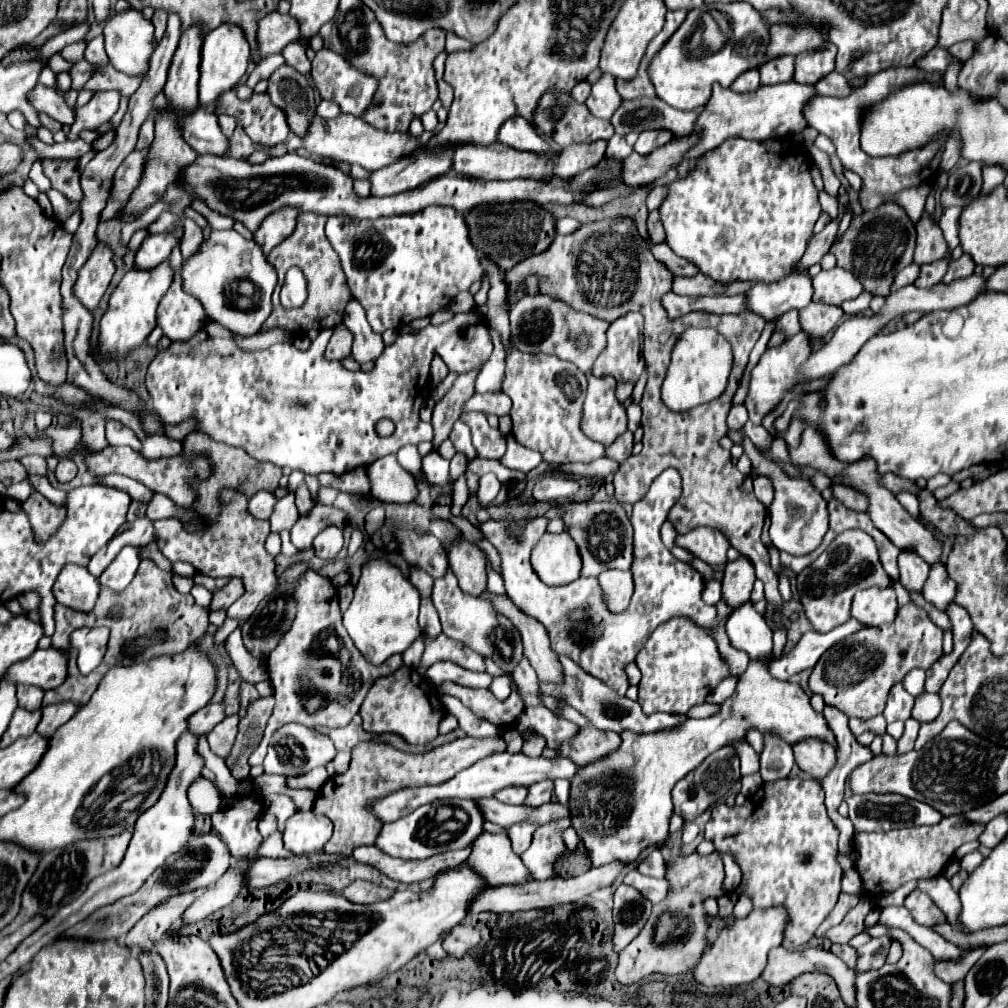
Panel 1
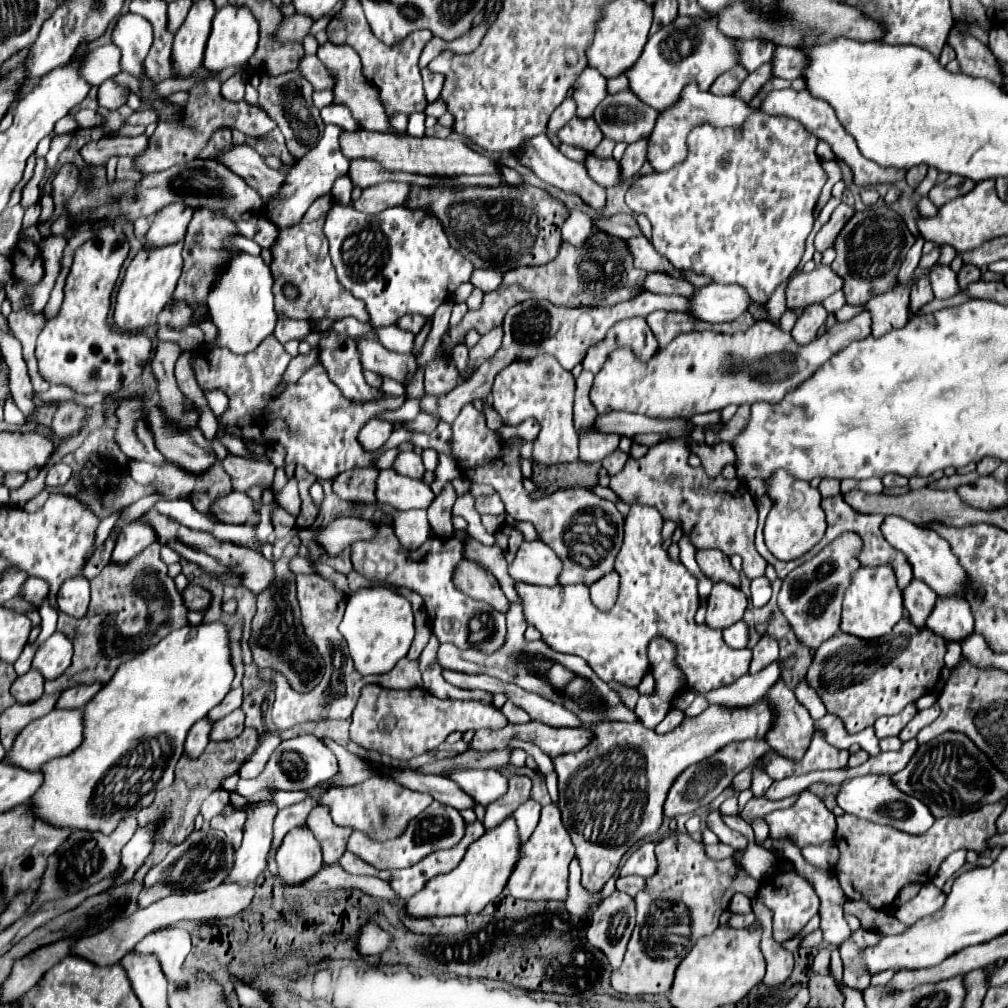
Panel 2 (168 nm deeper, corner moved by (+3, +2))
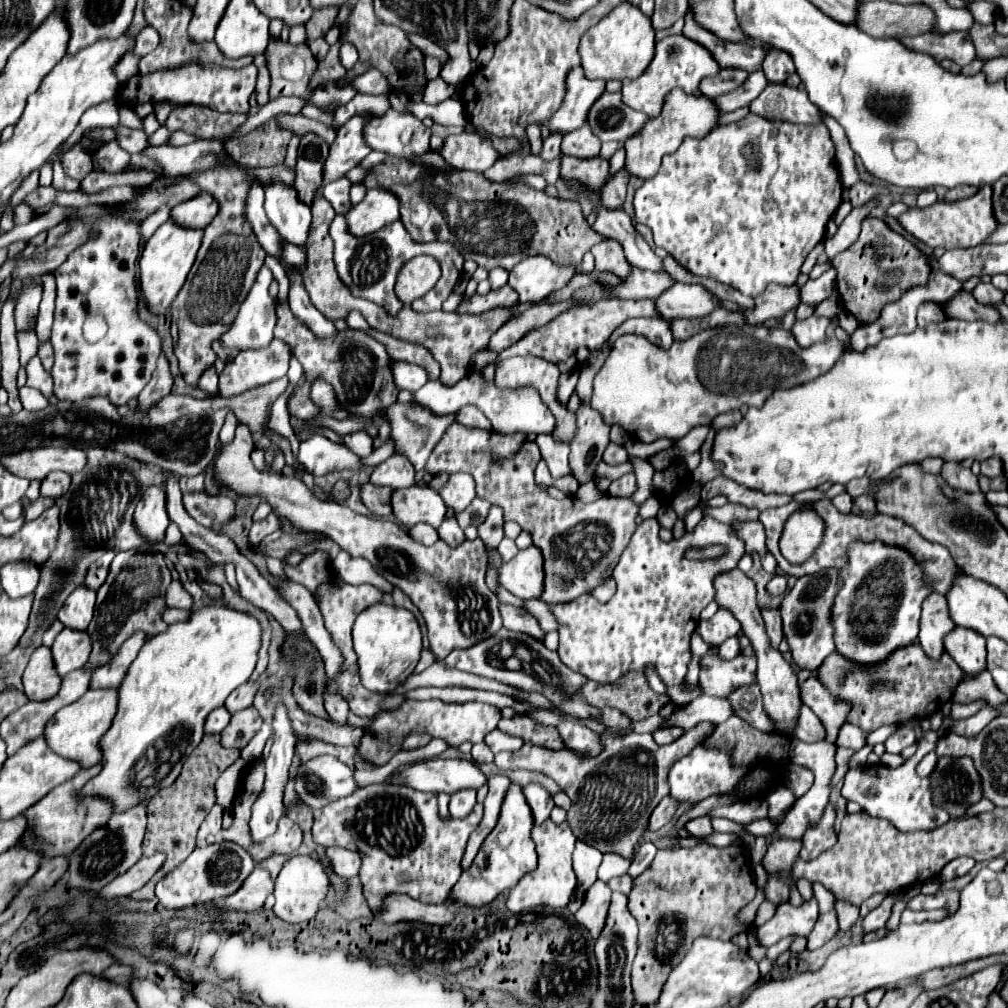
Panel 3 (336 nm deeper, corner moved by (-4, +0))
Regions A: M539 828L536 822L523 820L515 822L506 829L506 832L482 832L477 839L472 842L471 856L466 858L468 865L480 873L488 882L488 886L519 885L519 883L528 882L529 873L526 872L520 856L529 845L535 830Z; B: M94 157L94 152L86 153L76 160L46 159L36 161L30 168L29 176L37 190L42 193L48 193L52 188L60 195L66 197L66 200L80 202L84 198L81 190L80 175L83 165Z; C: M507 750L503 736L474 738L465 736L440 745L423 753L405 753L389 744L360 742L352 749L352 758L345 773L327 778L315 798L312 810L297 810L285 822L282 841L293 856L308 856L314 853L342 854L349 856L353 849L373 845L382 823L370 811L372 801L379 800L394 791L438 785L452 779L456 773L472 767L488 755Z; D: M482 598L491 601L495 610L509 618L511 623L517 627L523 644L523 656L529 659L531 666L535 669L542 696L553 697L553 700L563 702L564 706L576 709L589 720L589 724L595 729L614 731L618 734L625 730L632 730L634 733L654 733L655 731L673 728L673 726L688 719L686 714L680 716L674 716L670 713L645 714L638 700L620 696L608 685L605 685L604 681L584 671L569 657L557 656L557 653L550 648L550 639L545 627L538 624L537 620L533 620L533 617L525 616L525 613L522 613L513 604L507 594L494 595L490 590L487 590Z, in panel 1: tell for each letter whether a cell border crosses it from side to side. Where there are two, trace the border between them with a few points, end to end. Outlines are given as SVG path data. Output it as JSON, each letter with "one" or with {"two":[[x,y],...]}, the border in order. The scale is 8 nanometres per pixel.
{"A":{"two":[[506,832],[511,843],[511,849],[518,855]]},"B":{"two":[[42,161],[42,171],[52,187]]},"C":{"two":[[311,810],[325,816],[333,826],[330,839],[321,849],[322,852]]},"D":{"two":[[558,656],[557,661],[561,666],[561,680],[552,681],[548,678],[538,680]]}}

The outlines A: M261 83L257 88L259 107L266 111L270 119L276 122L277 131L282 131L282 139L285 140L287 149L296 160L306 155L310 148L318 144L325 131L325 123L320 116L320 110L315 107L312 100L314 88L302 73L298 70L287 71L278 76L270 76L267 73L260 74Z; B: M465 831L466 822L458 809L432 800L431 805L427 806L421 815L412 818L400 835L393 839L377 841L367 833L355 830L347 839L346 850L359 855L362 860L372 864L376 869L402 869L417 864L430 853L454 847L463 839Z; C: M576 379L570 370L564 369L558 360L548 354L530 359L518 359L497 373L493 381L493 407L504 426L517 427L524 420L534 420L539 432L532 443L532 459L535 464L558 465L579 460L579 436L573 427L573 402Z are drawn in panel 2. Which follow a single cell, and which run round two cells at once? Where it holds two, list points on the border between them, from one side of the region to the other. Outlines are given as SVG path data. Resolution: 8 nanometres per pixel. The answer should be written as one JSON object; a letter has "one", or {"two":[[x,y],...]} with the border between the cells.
{"A":"one","B":"one","C":"one"}

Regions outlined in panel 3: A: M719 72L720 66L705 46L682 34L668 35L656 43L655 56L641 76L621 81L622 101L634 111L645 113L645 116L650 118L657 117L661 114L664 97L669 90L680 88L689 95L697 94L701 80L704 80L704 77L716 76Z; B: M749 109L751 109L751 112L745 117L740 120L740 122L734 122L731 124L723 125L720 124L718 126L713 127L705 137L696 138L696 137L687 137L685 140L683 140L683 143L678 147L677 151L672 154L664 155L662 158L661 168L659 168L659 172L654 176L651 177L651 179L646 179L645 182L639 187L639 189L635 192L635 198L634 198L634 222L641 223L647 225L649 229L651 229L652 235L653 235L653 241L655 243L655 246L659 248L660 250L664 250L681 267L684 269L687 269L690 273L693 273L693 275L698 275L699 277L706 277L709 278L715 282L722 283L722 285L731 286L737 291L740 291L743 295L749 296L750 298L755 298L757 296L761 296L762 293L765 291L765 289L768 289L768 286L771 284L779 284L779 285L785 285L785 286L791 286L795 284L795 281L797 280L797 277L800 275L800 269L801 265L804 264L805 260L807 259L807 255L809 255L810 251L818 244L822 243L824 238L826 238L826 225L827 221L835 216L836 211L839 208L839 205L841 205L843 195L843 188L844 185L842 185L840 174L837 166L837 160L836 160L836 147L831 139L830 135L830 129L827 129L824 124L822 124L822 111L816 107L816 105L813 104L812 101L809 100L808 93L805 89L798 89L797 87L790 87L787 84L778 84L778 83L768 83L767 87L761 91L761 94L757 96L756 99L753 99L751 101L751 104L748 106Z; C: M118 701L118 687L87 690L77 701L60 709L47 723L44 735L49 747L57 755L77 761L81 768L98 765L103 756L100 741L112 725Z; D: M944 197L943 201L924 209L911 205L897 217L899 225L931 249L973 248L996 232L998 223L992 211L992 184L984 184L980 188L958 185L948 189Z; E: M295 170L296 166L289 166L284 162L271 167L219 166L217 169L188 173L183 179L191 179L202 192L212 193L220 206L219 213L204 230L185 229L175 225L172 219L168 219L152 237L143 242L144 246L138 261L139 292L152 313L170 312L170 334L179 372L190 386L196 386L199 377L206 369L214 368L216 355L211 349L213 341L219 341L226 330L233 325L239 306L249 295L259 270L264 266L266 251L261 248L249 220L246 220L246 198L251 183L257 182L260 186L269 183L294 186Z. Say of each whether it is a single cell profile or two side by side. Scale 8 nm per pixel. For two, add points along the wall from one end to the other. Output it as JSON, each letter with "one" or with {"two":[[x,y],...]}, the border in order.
{"A":"one","B":{"two":[[751,112],[768,119],[781,118],[795,123],[821,124]]},"C":"one","D":{"two":[[978,188],[966,198],[952,201],[943,200]]},"E":{"two":[[204,230],[193,264],[178,293],[170,302],[169,310]]}}

